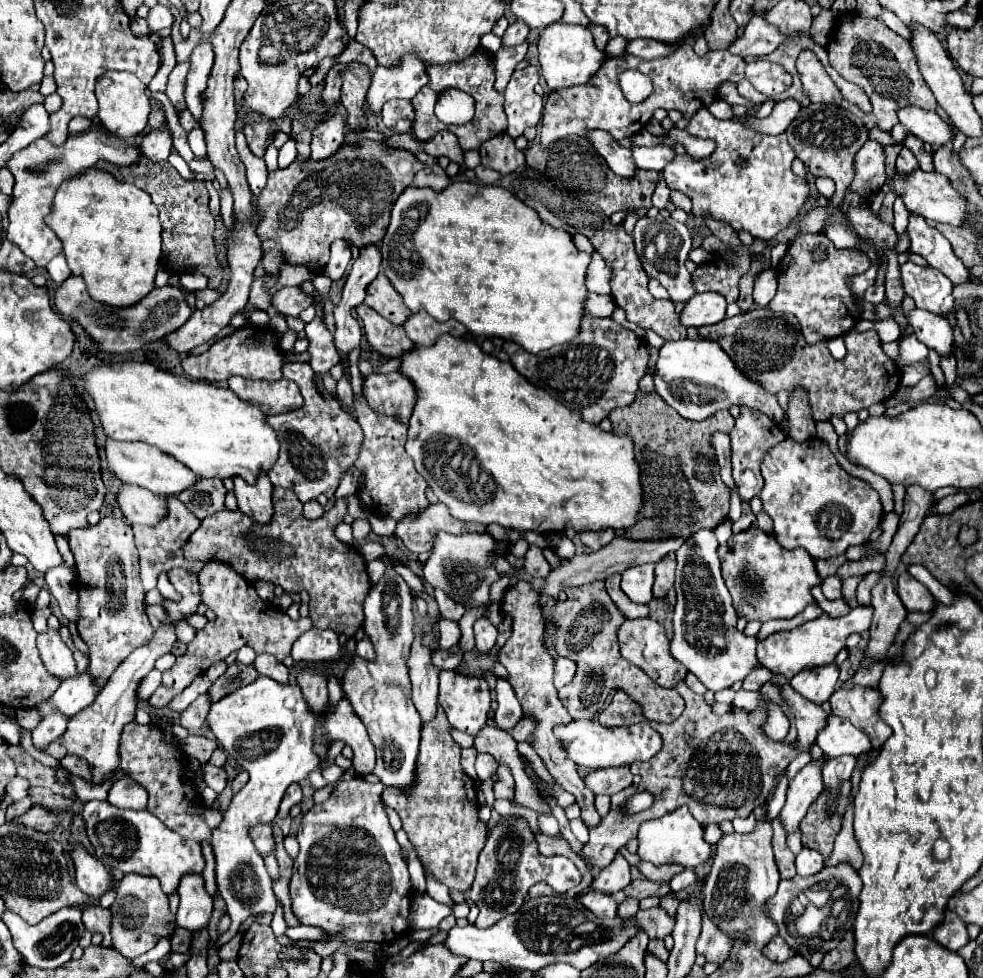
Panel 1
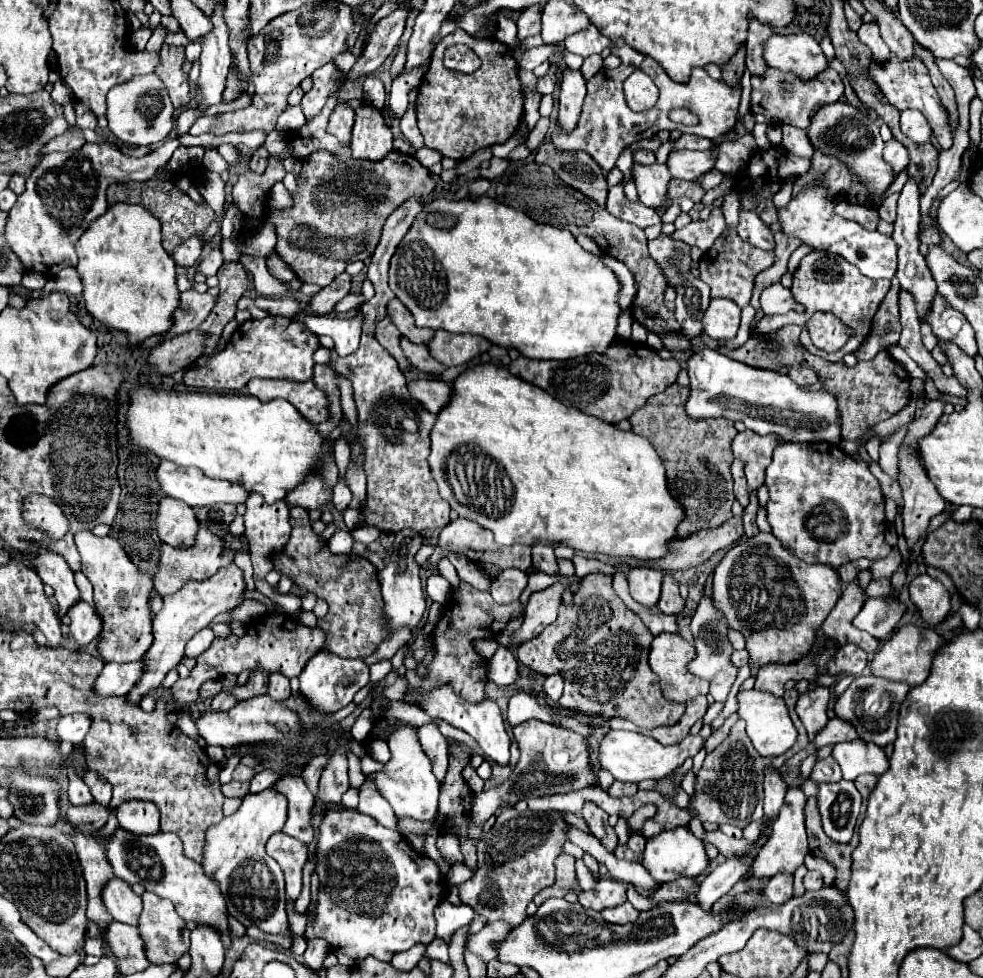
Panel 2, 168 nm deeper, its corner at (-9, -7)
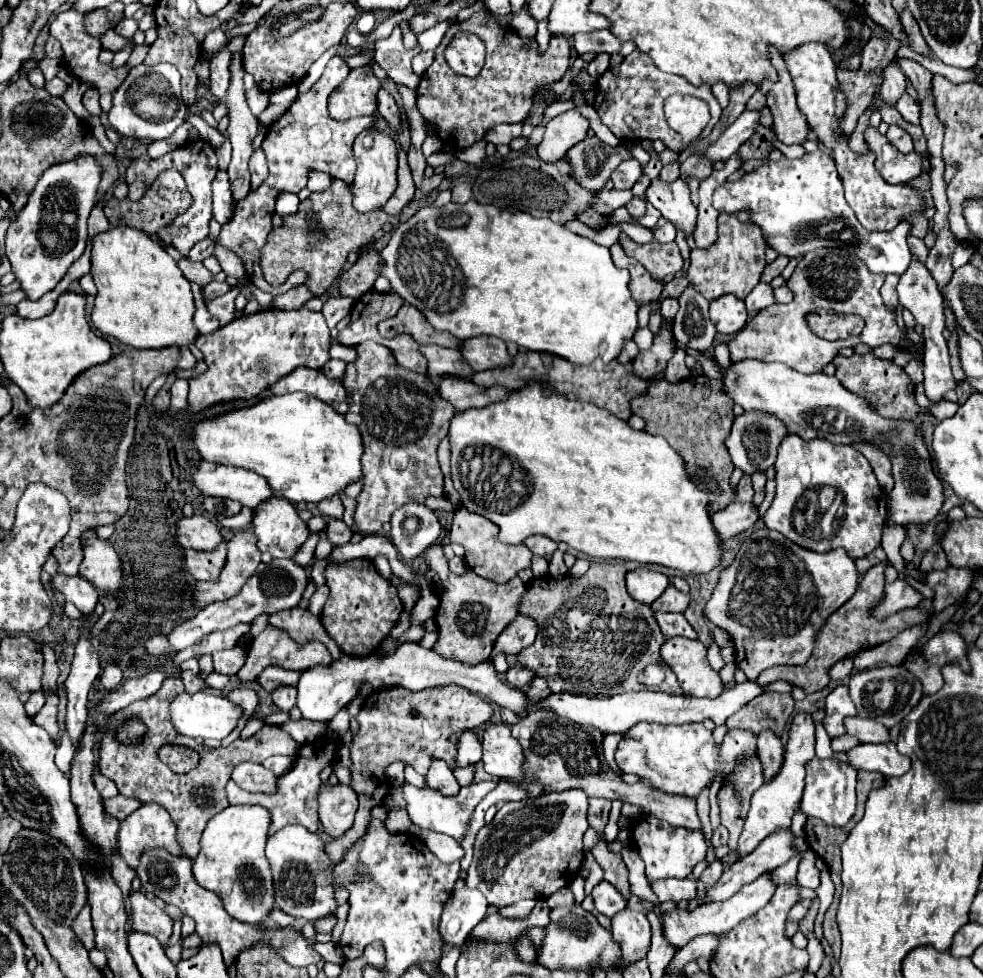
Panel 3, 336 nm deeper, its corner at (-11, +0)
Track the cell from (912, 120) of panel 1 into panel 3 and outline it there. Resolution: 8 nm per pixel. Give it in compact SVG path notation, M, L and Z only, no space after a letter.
M904 94L904 96L898 100L898 112L900 112L902 118L908 120L910 124L920 124L920 106L918 106L918 102L916 102L910 94Z

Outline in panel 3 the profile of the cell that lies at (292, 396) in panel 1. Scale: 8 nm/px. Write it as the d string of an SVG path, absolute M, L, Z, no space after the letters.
M296 368L290 376L282 378L278 384L270 388L274 394L288 394L288 392L308 392L326 404L334 406L340 414L348 412L348 390L344 388L342 380L328 378L322 370L312 368Z

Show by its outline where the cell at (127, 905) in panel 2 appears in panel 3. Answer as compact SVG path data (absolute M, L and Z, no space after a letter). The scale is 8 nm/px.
M132 892L130 902L134 910L134 930L154 936L166 948L172 936L172 918L142 892Z

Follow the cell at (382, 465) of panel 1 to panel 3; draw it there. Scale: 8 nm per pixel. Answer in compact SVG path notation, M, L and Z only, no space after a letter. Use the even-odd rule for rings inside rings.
M364 342L356 346L356 350L358 360L348 364L344 372L344 386L352 392L346 420L360 428L366 450L362 456L364 486L356 498L354 524L362 534L374 534L382 524L390 522L392 512L404 502L424 502L428 496L444 496L444 476L438 466L436 448L448 434L456 410L450 402L440 398L438 386L432 386L430 378L422 382L422 376L418 376L416 382L414 374L400 368L392 352L382 344ZM396 450L404 450L408 462L392 462Z

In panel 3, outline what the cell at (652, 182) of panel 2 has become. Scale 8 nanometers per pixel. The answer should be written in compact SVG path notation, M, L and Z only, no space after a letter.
M678 178L672 184L662 184L660 180L652 180L646 190L648 202L662 212L662 216L682 230L684 238L688 238L696 228L696 206L690 200L688 184Z

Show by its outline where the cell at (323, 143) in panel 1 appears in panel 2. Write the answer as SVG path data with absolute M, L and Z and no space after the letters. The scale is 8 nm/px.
M338 105L332 115L330 115L330 123L328 123L328 133L338 137L342 143L350 141L350 131L354 125L354 109Z

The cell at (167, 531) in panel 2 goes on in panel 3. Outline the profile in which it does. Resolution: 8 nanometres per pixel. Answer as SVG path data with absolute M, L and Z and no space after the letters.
M190 516L178 520L178 542L182 548L194 550L216 550L220 542L224 542L222 528L206 516Z

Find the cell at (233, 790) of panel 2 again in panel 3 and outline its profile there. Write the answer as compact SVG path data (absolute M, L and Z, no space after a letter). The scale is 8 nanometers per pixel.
M242 762L234 768L232 780L246 792L276 794L276 776L256 762Z

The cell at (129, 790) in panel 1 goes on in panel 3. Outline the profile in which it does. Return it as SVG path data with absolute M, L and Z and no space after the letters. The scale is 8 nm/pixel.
M144 804L120 822L118 850L132 870L136 870L140 854L146 848L164 848L170 854L184 856L176 842L176 824L158 804Z

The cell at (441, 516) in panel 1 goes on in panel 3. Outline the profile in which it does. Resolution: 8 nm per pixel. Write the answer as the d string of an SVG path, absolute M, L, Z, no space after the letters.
M464 508L454 512L454 520L452 526L448 530L448 538L450 542L462 544L466 550L466 562L470 564L470 568L482 576L488 578L492 582L508 582L512 576L516 576L520 570L530 568L530 560L532 560L532 552L524 546L524 544L516 544L516 546L508 546L502 544L498 540L498 526L492 526L492 522L488 522L488 518L480 518L480 514L472 514Z

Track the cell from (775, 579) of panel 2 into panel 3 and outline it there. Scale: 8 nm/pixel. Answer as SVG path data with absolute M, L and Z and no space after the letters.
M768 530L768 538L746 538L740 552L736 554L736 560L726 570L722 570L720 582L704 608L706 618L730 634L736 648L736 666L744 670L748 680L756 680L762 670L772 666L802 666L808 662L820 626L824 626L834 610L852 598L860 584L856 564L846 550L830 550L826 554L818 554L800 548L794 542L776 544L776 536L780 534Z

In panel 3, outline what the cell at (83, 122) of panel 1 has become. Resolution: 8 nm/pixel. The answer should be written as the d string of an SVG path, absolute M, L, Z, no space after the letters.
M90 88L90 90L84 94L84 106L86 106L86 110L88 110L92 116L100 116L100 114L102 114L100 104L98 104L98 90L96 90L96 88Z

